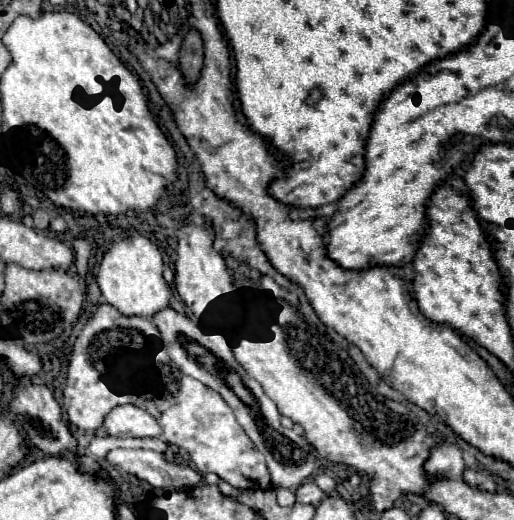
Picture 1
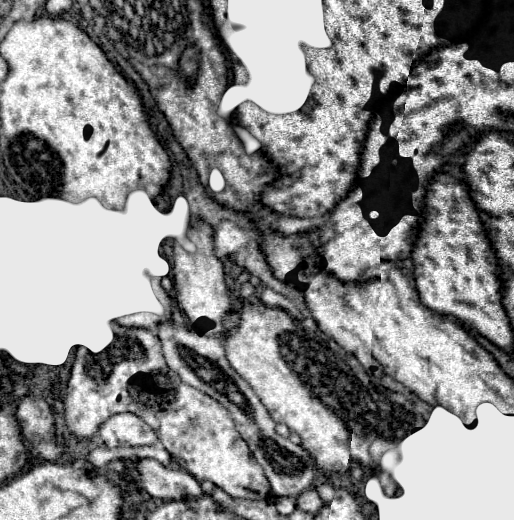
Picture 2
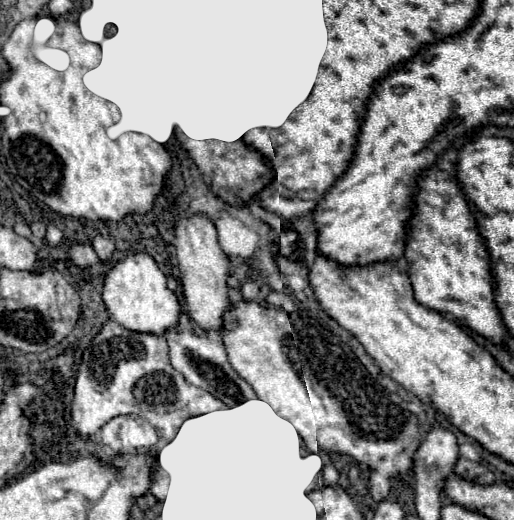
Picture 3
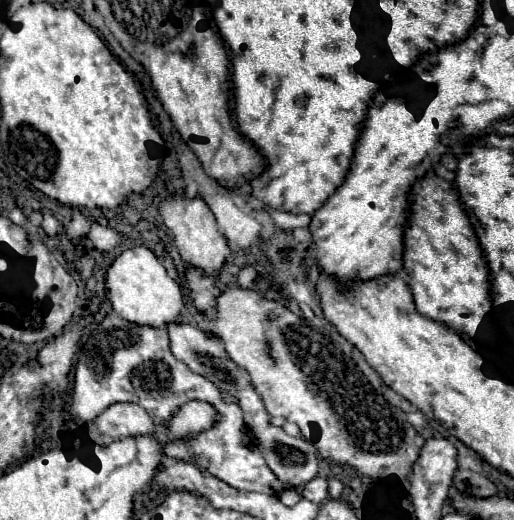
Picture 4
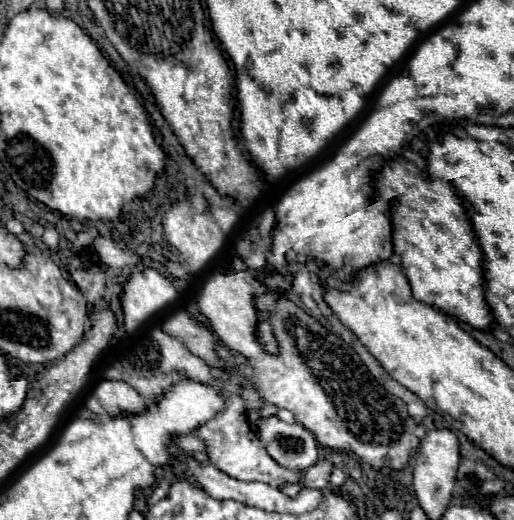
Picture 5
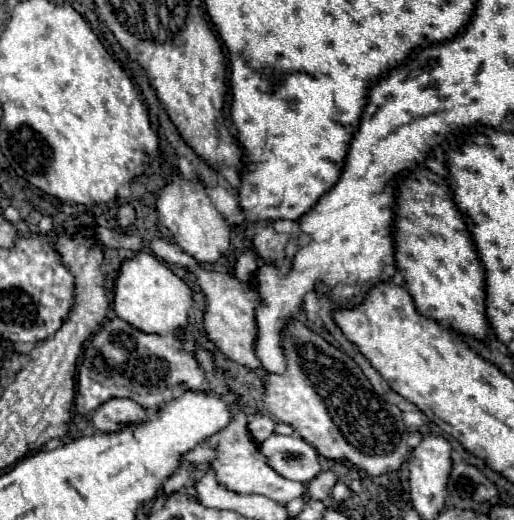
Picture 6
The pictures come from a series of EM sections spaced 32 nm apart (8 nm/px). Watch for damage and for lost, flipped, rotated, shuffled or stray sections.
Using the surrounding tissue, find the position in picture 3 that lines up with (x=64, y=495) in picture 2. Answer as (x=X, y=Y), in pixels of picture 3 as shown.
(x=68, y=497)

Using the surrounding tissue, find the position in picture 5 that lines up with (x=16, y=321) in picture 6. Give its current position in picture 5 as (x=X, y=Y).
(x=24, y=340)

